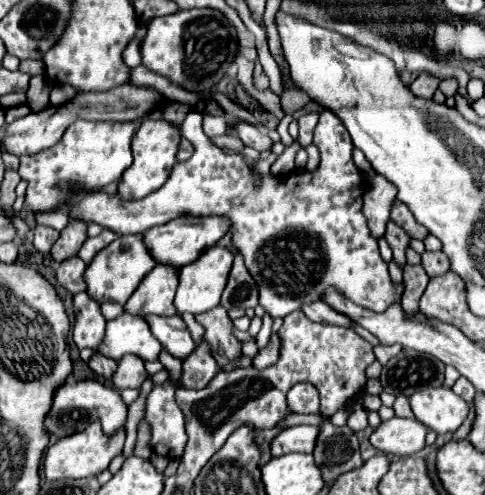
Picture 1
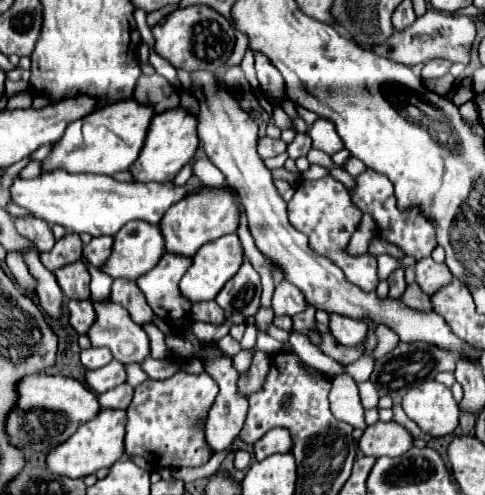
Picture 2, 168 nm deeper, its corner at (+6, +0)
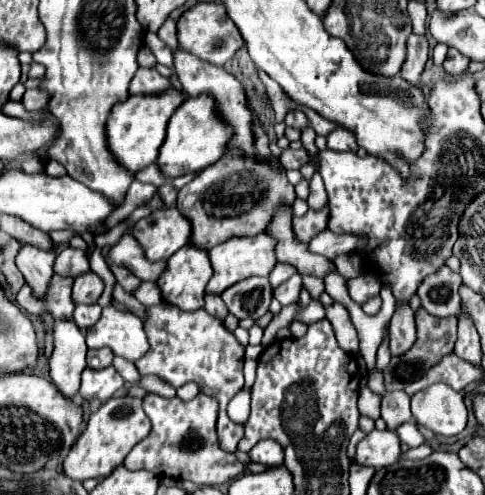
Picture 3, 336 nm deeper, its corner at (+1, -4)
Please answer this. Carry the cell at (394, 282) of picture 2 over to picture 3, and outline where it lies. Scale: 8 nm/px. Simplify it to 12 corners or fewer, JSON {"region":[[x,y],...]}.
{"region":[[397,303],[391,323],[391,353],[415,343],[413,309]]}

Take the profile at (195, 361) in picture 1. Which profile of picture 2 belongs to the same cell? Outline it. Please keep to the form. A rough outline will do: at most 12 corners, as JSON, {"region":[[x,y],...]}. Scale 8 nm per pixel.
{"region":[[208,373],[148,379],[128,407],[126,455],[200,467]]}

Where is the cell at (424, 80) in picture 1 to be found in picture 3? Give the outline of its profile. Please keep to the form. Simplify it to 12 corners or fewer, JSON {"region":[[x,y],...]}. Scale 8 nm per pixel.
{"region":[[449,49],[443,63],[447,75],[457,77],[467,71],[469,59]]}

